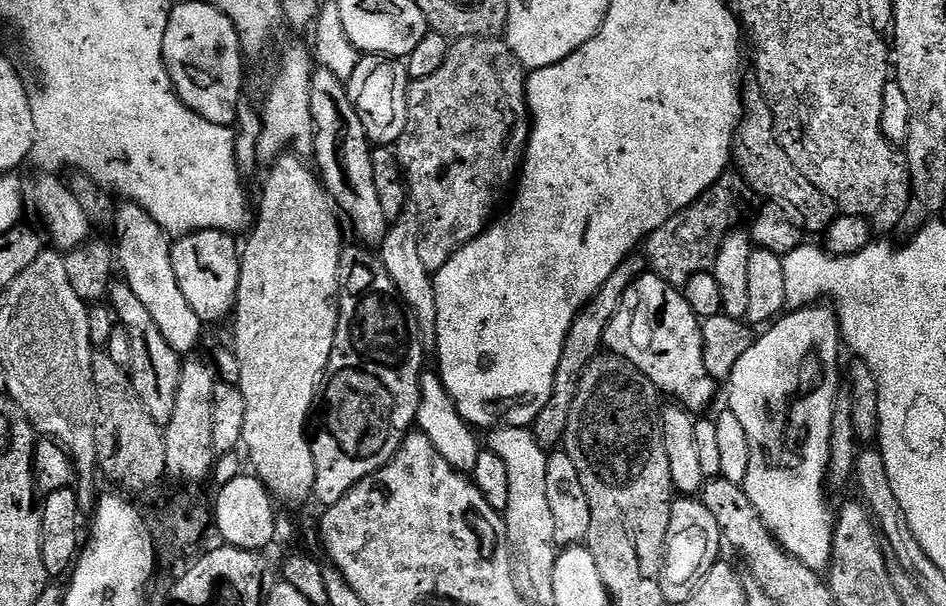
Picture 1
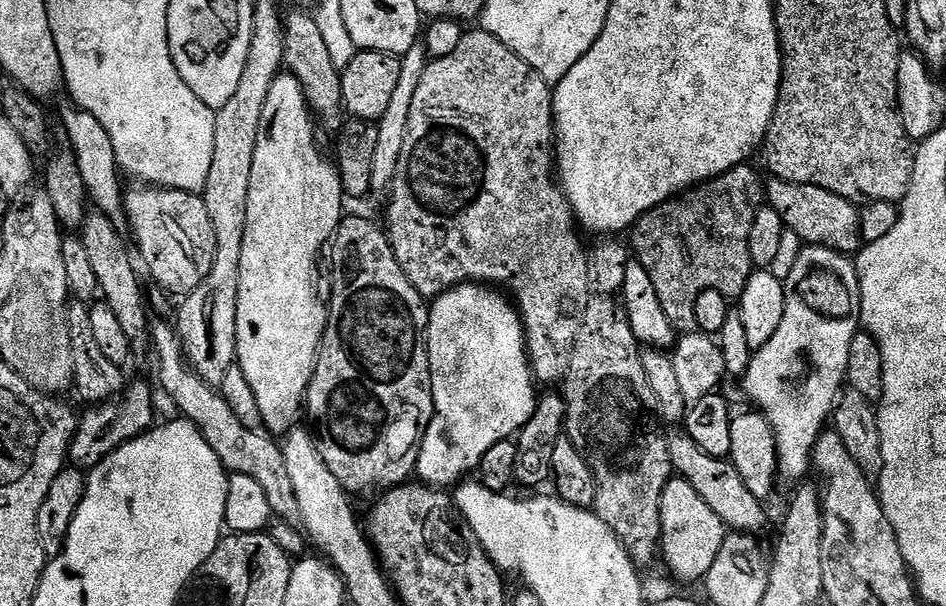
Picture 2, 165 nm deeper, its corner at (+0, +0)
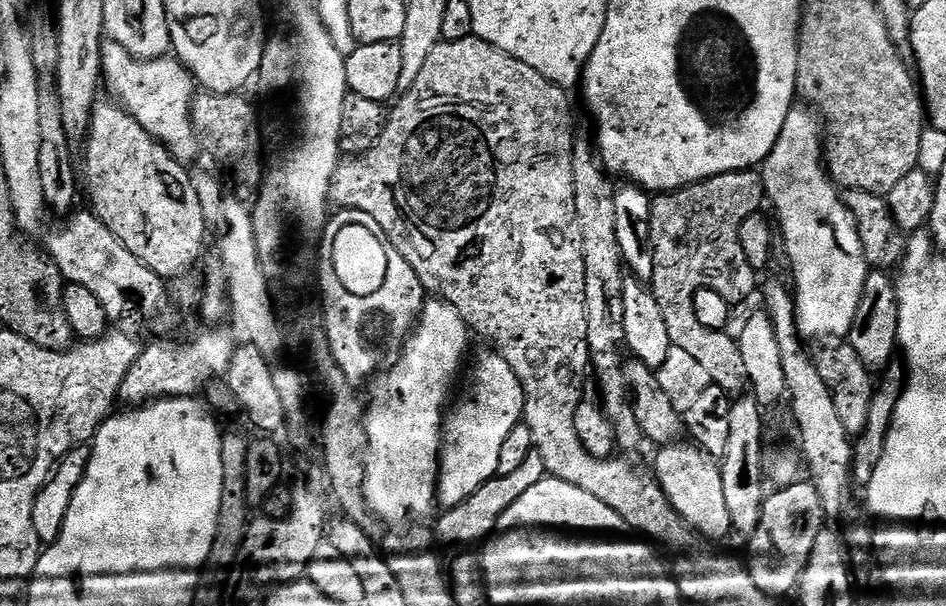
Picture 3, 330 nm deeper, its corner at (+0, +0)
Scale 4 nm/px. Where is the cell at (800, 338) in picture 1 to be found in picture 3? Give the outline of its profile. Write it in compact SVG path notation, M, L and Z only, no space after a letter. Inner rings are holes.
M808 116L802 117L800 128L796 122L789 123L778 138L772 153L764 159L762 179L767 199L770 204L772 200L781 222L784 223L784 248L788 251L792 276L796 279L794 299L797 330L805 341L824 342L829 338L847 337L860 296L864 293L864 285L870 279L870 267L864 258L864 247L860 241L860 231L856 229L856 221L848 213L848 208L826 171L822 159L822 128L813 120Z

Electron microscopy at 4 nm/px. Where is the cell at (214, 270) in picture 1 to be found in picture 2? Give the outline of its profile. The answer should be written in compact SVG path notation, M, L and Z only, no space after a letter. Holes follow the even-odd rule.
M136 186L132 193L129 191L125 195L124 210L130 232L136 235L135 251L138 256L140 251L149 274L156 279L157 289L183 298L204 281L206 274L210 274L216 243L214 225L210 223L203 195L177 188Z

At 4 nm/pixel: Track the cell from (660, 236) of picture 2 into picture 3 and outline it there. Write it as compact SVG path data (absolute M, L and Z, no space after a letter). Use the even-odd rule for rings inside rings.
M756 170L711 176L674 192L661 193L652 200L648 240L654 258L654 274L650 281L650 291L660 307L670 343L675 348L685 350L686 354L693 355L706 370L709 381L732 396L739 395L748 382L738 343L733 335L728 336L729 333L714 332L710 327L700 326L698 318L694 316L693 296L700 289L710 289L722 294L722 298L736 302L746 299L755 288L757 291L758 272L746 262L746 254L742 254L740 227L746 218L761 211L760 203L765 203L765 200L764 181Z

